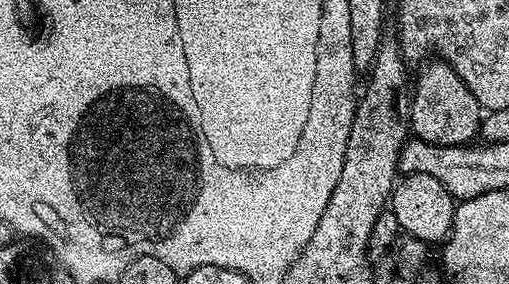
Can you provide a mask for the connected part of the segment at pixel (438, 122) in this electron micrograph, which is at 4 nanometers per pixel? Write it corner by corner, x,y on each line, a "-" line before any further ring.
432,58
423,65
420,77
415,77
410,92
410,132
415,139
438,146
465,146
480,136
482,106
458,78
458,74
444,60

